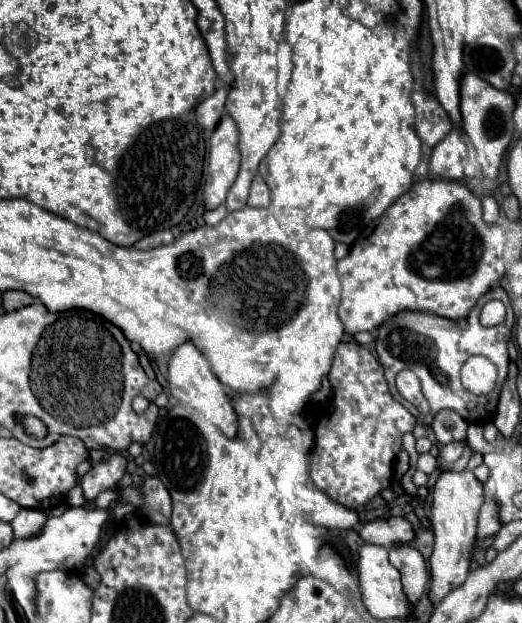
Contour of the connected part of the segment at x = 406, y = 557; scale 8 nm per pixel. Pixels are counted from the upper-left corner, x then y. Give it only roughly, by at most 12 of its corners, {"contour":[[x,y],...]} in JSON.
{"contour":[[410,544],[390,548],[390,564],[402,574],[412,604],[428,586],[422,554]]}

